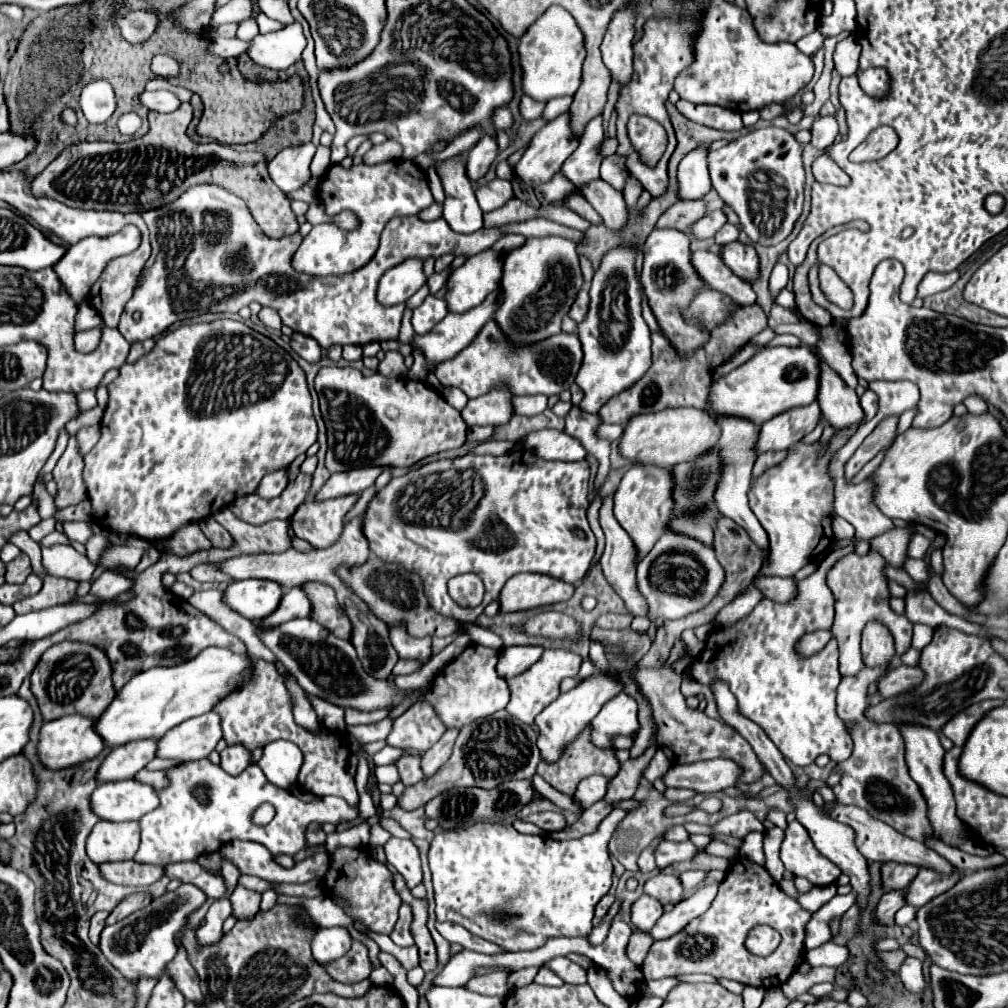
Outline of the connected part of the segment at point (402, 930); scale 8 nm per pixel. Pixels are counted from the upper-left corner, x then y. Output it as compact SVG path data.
M402 904L396 930L390 934L390 938L398 946L414 946L414 940L412 940L412 934L410 934L410 922L412 922L412 910L408 910L408 906Z

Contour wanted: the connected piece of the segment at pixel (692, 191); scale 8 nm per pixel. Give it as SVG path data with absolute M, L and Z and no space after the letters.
M696 146L678 166L678 184L680 196L684 200L702 198L708 194L710 176L708 176L708 146Z

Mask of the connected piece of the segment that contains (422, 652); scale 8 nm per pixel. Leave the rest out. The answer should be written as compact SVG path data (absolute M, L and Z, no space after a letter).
M394 626L390 628L390 640L392 646L398 652L398 658L404 660L416 660L420 664L426 664L432 656L432 642L430 638L414 638L410 634L406 634L404 626Z

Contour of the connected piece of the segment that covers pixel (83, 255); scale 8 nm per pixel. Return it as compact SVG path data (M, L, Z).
M124 226L122 232L118 234L112 234L112 236L106 236L106 238L98 238L98 236L90 236L90 238L84 238L80 240L78 244L70 246L68 248L68 254L64 254L64 258L54 266L58 278L64 282L66 290L72 294L72 298L80 304L90 288L94 286L94 282L100 278L100 274L104 272L106 264L118 256L124 256L124 254L130 254L138 248L140 244L140 232L136 226Z

